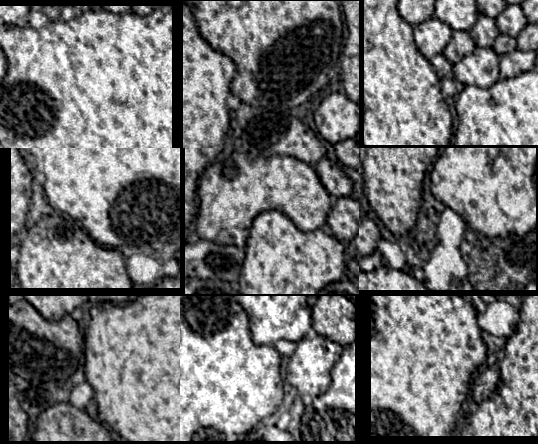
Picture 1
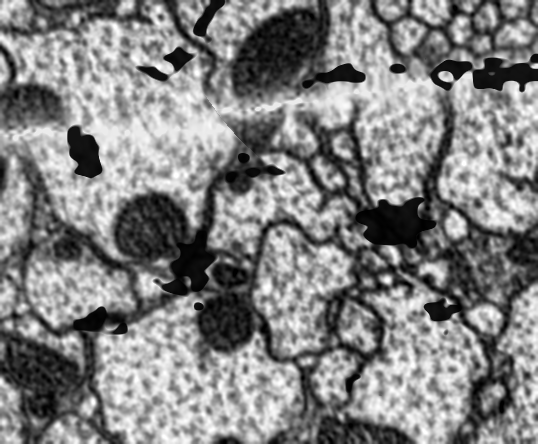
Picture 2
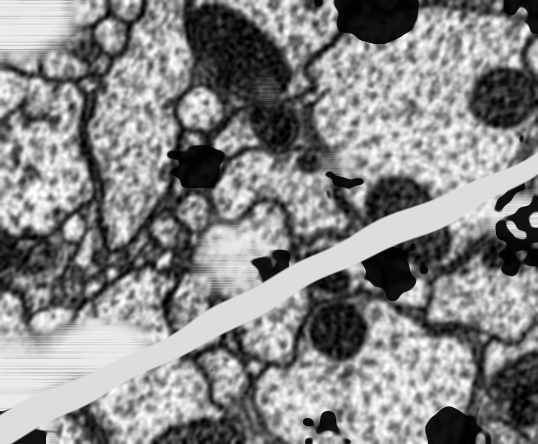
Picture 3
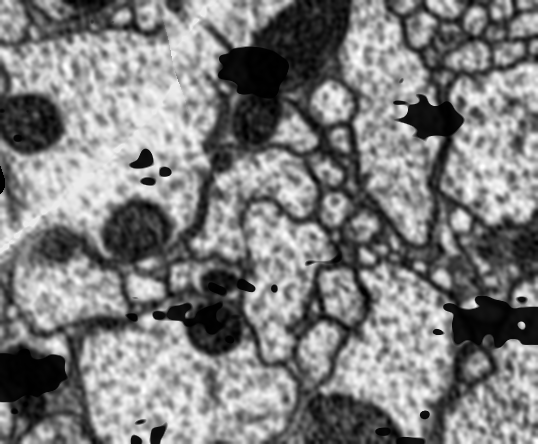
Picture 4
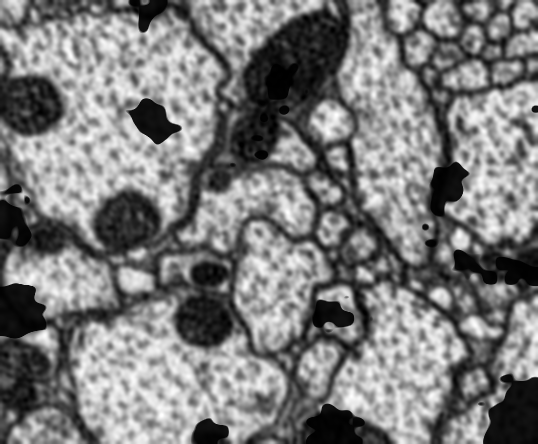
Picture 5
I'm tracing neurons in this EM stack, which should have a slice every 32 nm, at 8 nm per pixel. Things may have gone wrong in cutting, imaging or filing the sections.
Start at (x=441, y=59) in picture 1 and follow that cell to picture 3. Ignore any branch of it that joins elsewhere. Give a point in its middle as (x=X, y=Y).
(x=99, y=66)

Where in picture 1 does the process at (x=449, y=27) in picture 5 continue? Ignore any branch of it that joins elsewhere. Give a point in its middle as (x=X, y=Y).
(x=458, y=8)

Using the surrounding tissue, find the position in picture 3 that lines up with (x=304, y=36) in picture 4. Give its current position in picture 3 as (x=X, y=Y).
(x=230, y=46)

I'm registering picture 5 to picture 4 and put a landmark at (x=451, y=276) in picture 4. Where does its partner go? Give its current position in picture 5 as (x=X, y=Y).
(x=450, y=294)

